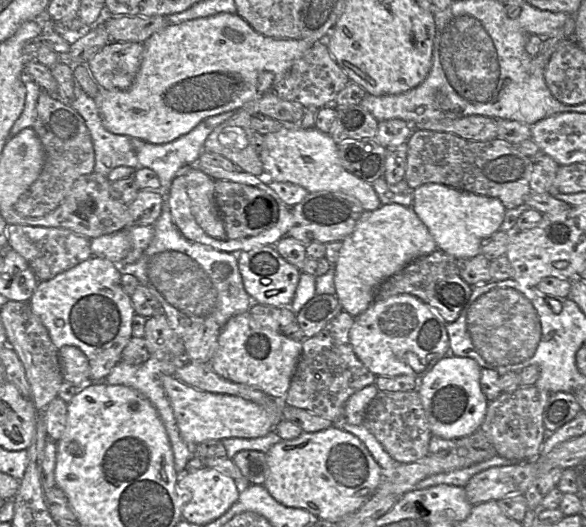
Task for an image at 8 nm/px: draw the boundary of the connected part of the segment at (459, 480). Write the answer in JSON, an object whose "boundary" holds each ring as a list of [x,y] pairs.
{"boundary":[[[495,456],[491,460],[484,460],[468,468],[457,469],[450,472],[429,476],[418,482],[415,485],[414,489],[411,491],[428,488],[438,484],[449,484],[464,487],[471,479],[471,477],[487,469],[488,467],[493,465],[506,466],[511,465],[512,463],[513,463],[512,461],[505,460],[504,458],[501,458],[501,456]]]}

